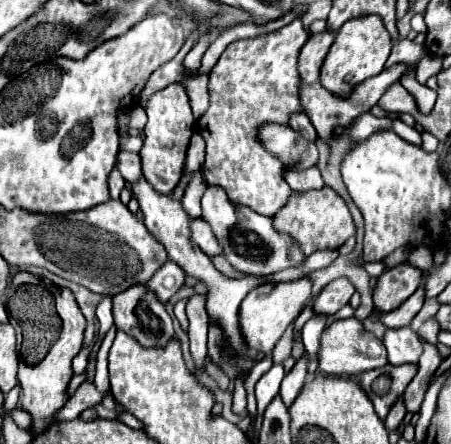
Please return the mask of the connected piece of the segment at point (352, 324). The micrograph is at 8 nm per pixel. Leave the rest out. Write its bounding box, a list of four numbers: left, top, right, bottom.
[318,317,388,375]

